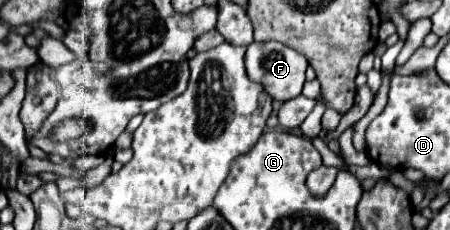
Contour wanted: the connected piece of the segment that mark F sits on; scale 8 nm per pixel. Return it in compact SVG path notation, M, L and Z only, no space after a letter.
M270 40L270 42L252 42L248 46L248 52L246 52L246 70L248 70L248 78L252 82L258 82L264 86L264 90L274 98L274 100L280 100L280 102L286 102L286 100L292 100L296 96L300 96L302 92L302 86L304 86L304 72L308 68L308 60L284 46L282 42L276 42L276 40Z

